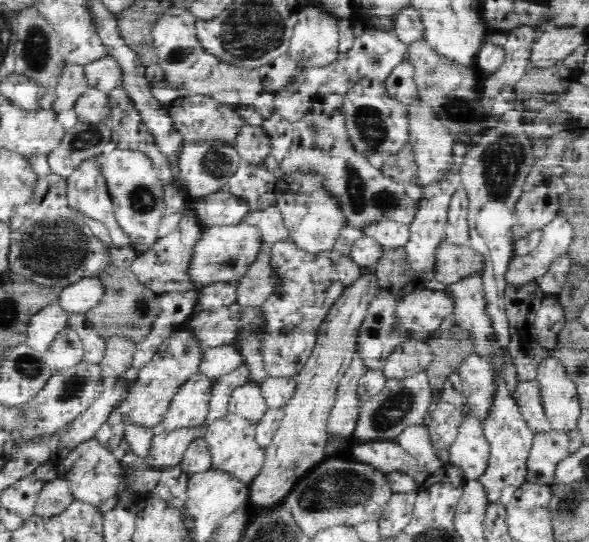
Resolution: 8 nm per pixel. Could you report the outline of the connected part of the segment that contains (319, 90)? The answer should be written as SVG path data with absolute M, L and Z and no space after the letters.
M370 29L369 32L355 38L349 50L338 53L338 57L329 66L304 67L295 76L293 82L281 89L275 98L275 108L281 116L289 122L301 120L310 110L310 104L316 98L324 95L345 96L351 87L364 78L386 80L389 73L408 54L408 46L403 44L393 32L377 31Z

